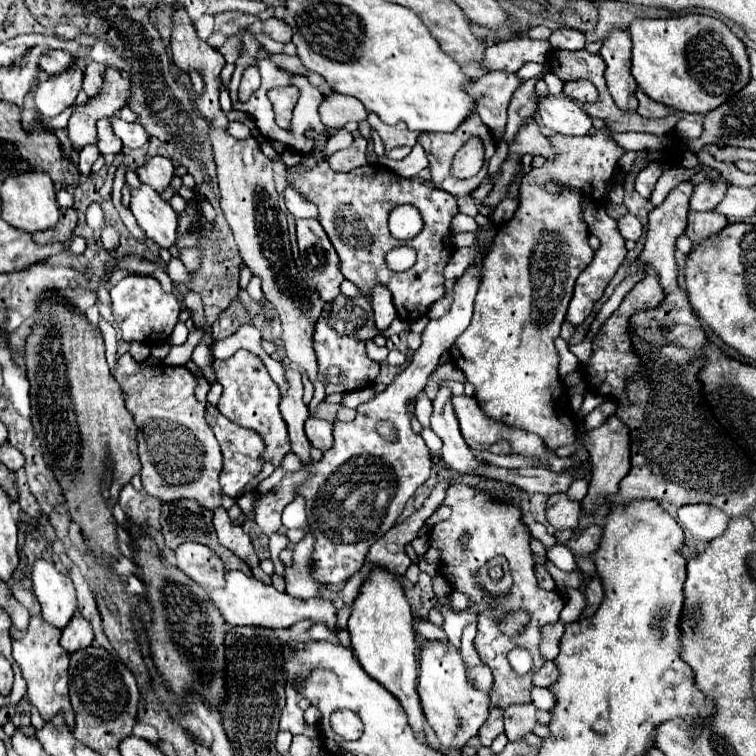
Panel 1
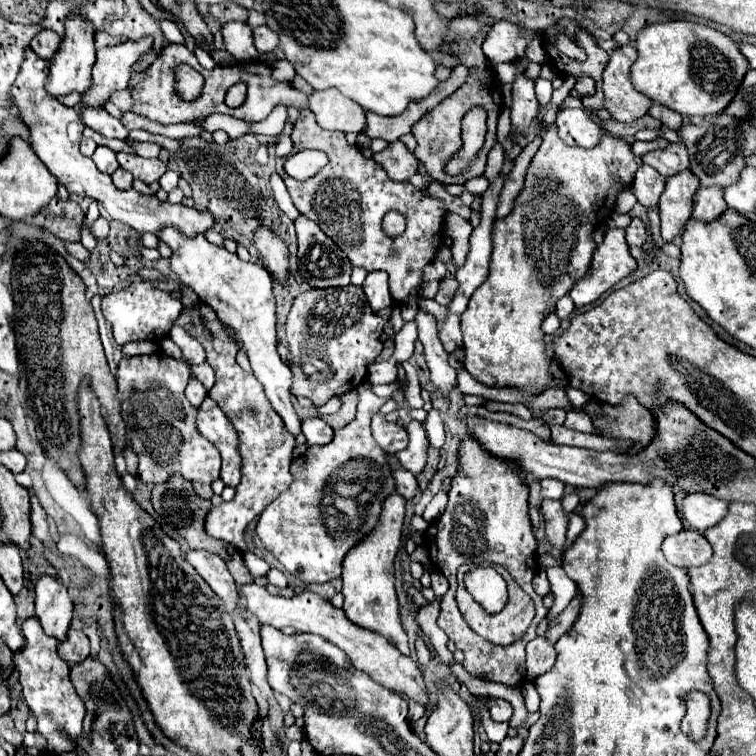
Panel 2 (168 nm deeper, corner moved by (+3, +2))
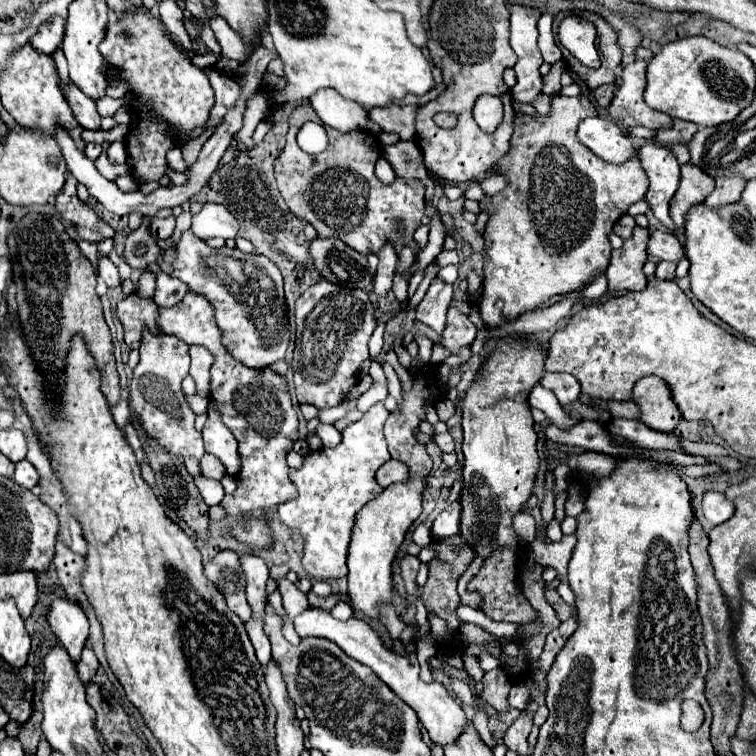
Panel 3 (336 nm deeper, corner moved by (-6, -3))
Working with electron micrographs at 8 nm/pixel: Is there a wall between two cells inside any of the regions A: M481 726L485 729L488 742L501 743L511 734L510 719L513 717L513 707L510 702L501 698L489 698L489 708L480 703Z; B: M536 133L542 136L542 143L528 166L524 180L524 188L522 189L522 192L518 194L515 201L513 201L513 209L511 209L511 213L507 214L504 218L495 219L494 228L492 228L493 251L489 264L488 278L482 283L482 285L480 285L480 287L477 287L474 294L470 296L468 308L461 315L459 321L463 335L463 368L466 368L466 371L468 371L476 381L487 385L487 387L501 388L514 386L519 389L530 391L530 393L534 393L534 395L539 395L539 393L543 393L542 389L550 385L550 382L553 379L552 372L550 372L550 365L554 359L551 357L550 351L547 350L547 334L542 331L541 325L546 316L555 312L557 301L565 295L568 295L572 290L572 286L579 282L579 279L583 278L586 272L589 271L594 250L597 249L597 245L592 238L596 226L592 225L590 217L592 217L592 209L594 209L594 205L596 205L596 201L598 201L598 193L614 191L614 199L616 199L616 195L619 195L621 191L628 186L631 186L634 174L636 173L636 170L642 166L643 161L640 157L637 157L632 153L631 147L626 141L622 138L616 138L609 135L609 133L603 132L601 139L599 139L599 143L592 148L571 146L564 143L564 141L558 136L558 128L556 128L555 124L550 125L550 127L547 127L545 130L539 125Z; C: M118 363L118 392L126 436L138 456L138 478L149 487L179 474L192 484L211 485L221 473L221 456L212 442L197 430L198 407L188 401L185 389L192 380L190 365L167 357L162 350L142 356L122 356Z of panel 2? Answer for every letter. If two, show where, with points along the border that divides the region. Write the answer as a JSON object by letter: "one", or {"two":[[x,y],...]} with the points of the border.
{"A":{"two":[[489,708],[488,713],[494,720],[508,722]]},"B":"one","C":"one"}

